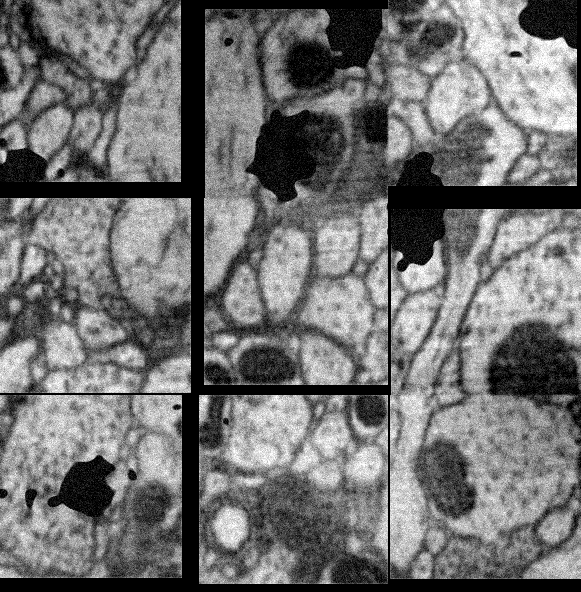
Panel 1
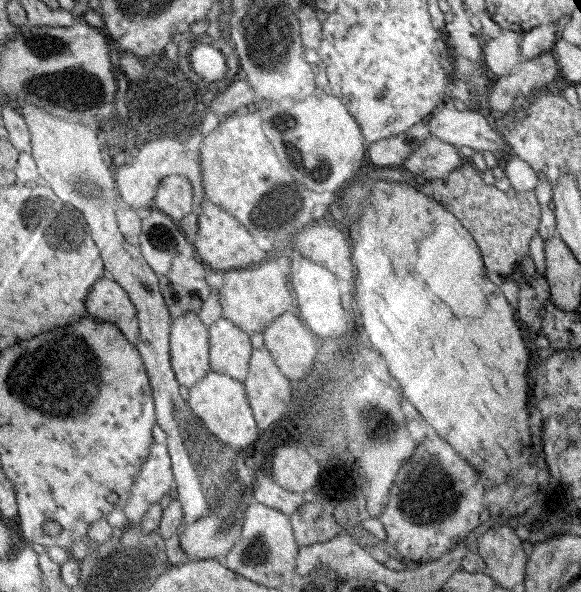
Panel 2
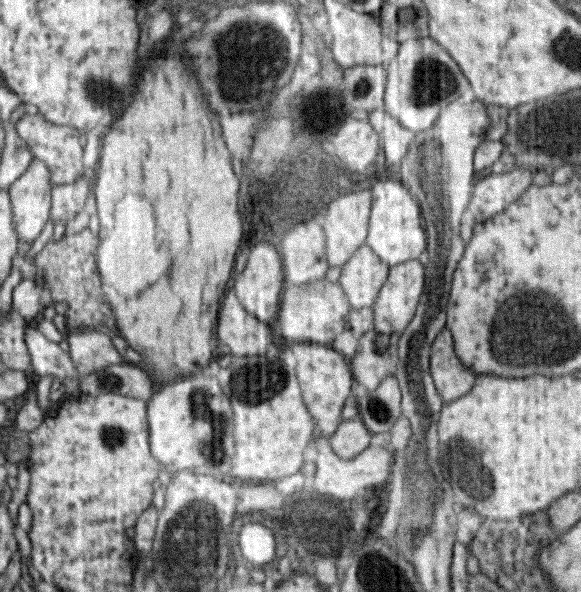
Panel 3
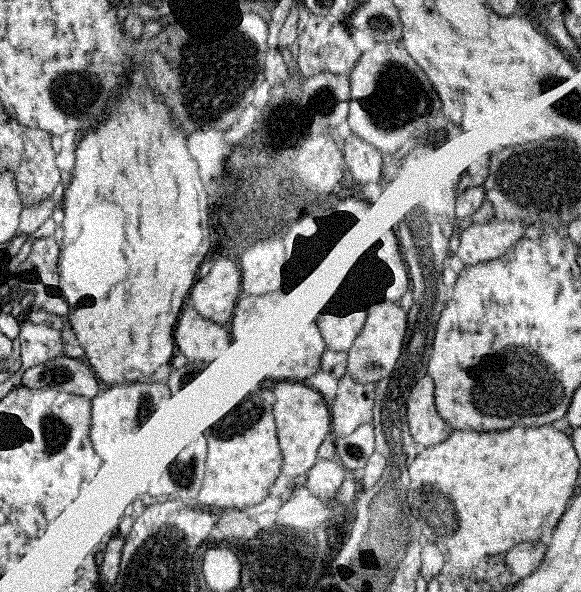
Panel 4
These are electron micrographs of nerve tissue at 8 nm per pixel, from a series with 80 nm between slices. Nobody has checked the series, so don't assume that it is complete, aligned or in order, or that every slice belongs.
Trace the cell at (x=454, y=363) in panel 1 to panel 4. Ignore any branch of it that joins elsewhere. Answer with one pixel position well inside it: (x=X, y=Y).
(x=429, y=429)

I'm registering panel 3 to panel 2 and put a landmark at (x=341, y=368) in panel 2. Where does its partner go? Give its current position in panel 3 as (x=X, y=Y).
(x=278, y=209)

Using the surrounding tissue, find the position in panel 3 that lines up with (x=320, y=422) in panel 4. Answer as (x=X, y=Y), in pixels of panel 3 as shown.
(x=340, y=384)

